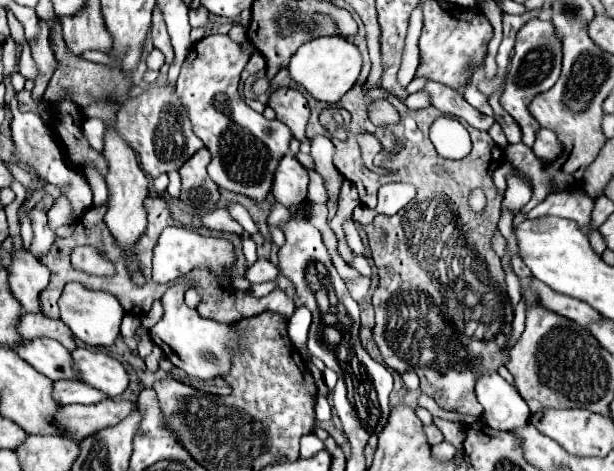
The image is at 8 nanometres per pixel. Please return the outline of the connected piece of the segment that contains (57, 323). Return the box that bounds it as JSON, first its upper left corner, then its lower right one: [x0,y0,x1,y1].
[19,314,75,350]

